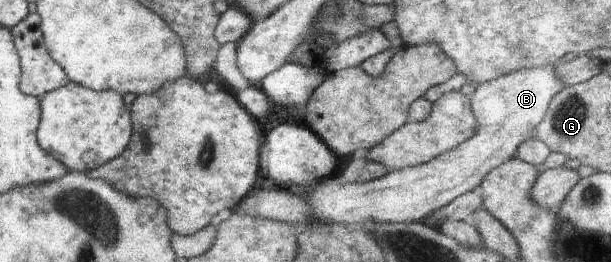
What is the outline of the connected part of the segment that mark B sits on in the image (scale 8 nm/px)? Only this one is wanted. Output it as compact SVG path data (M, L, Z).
M551 65L525 67L495 80L478 83L470 96L470 105L478 122L476 133L471 138L462 142L459 147L444 152L433 160L428 160L425 164L391 170L387 175L374 181L343 183L342 181L337 182L333 178L321 180L320 185L317 188L313 186L314 189L305 199L312 208L314 222L323 222L331 226L343 223L350 228L362 229L365 224L372 224L373 221L378 223L385 221L393 223L427 222L427 218L431 217L433 212L449 204L458 196L479 187L488 172L515 157L520 144L525 139L535 137L536 126L544 119L552 98L561 88L563 88L563 82L558 76L555 76L554 68Z

